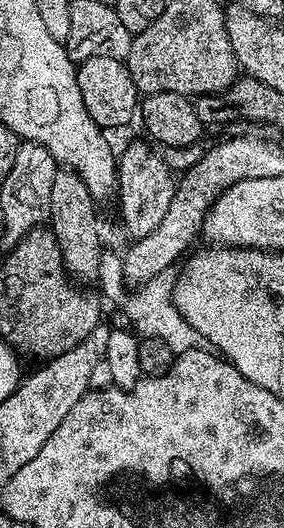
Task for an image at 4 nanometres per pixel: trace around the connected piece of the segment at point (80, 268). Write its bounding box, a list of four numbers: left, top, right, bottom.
[48,168,104,284]

